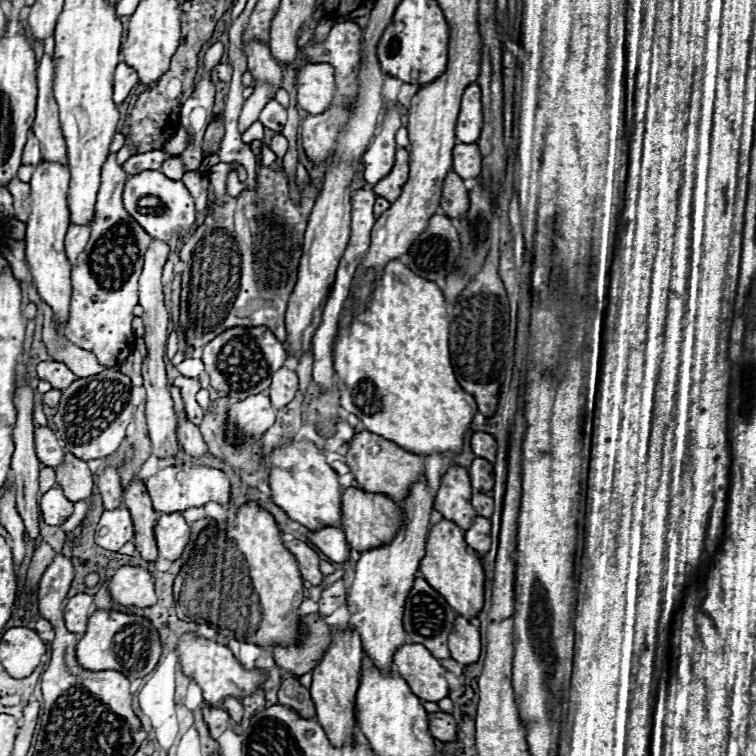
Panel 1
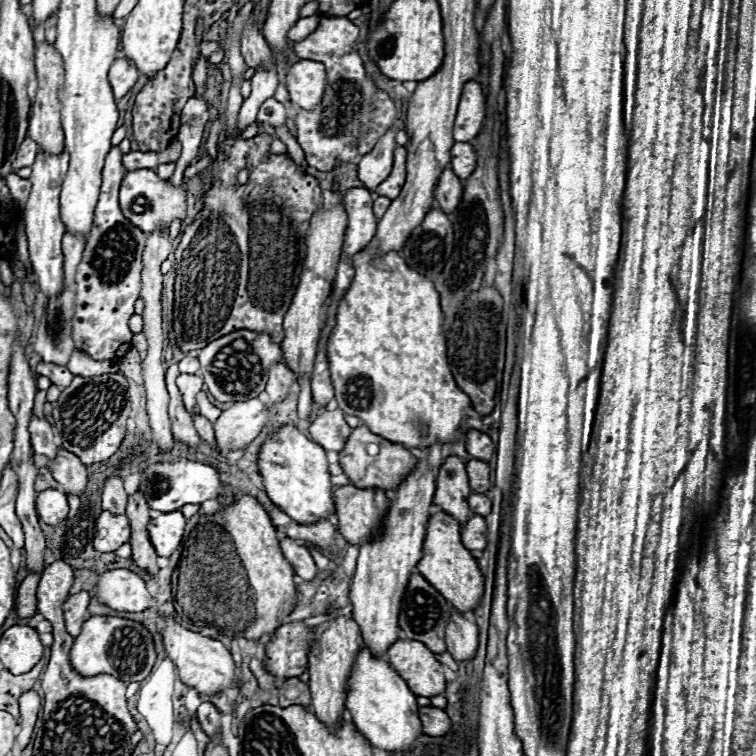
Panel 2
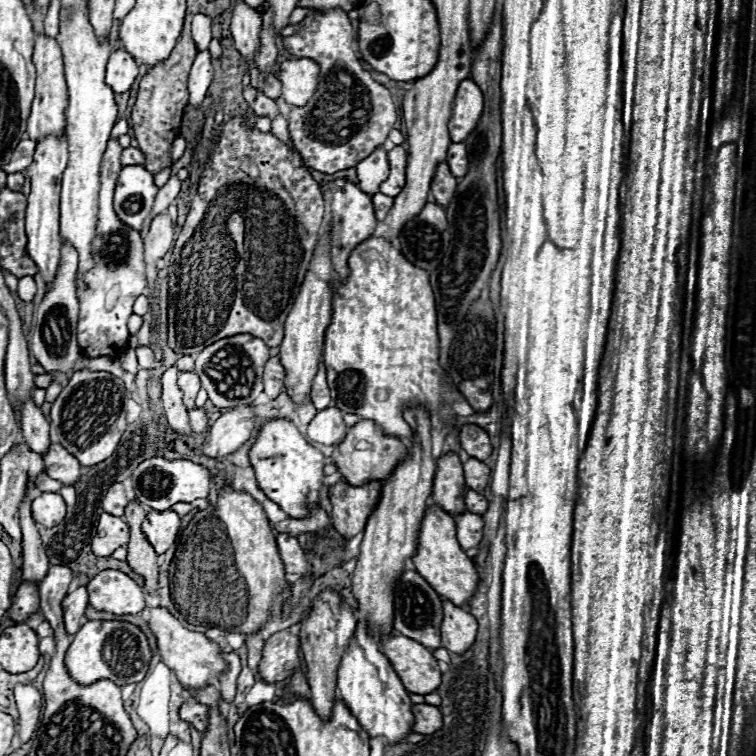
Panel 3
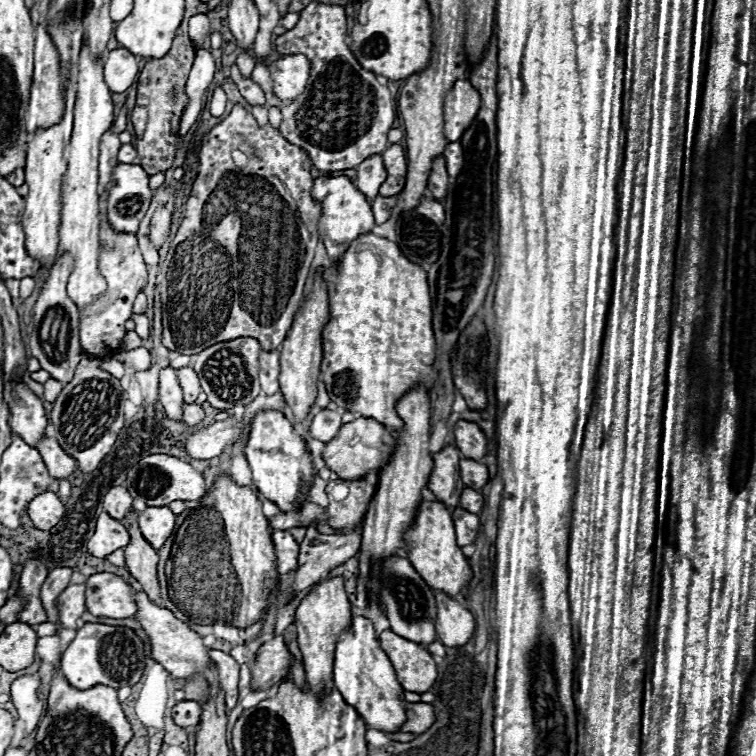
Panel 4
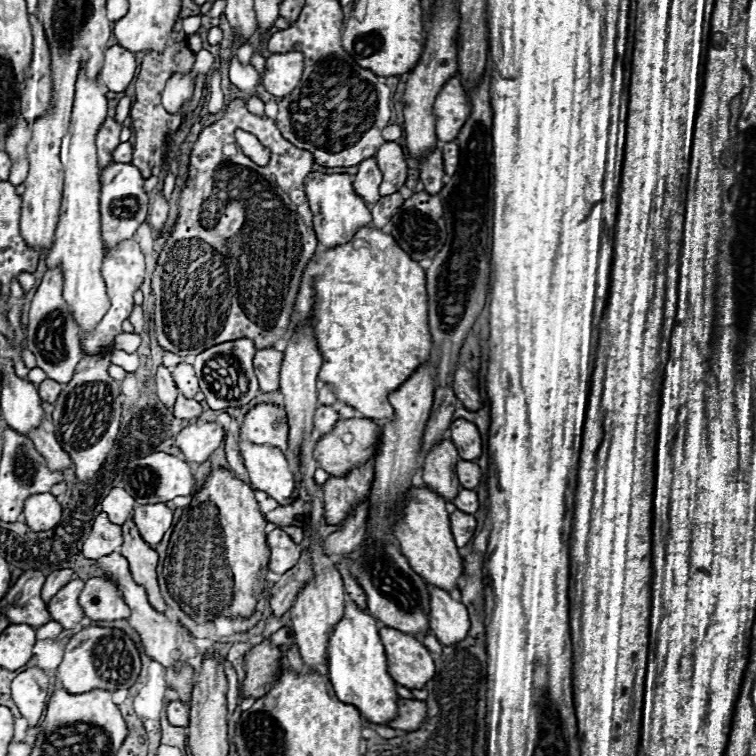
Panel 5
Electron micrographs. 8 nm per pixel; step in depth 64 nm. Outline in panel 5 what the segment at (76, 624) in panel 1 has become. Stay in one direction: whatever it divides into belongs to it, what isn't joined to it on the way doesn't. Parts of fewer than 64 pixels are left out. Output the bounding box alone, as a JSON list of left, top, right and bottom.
[48,580,84,628]

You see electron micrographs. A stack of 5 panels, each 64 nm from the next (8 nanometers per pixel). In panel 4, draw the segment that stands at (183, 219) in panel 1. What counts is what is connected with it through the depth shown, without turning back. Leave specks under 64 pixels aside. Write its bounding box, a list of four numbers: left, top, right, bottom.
[108,164,154,232]

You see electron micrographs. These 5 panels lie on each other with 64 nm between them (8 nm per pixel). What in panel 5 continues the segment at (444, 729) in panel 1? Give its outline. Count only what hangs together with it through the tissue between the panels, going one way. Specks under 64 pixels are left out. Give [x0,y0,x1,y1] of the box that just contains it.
[390,700,428,732]

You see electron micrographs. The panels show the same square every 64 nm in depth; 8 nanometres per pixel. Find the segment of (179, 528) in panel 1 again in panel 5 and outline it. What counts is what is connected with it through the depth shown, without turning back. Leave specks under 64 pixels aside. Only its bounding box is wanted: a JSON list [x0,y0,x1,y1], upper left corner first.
[132,504,172,546]

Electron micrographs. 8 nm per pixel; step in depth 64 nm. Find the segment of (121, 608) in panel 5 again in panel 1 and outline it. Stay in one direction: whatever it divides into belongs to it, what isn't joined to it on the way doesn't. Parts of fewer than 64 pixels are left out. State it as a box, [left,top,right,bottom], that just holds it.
[108,566,158,606]

